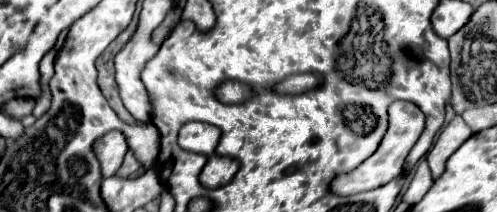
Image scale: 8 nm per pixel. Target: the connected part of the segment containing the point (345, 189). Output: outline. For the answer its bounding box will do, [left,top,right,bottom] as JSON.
[330,100,424,196]

